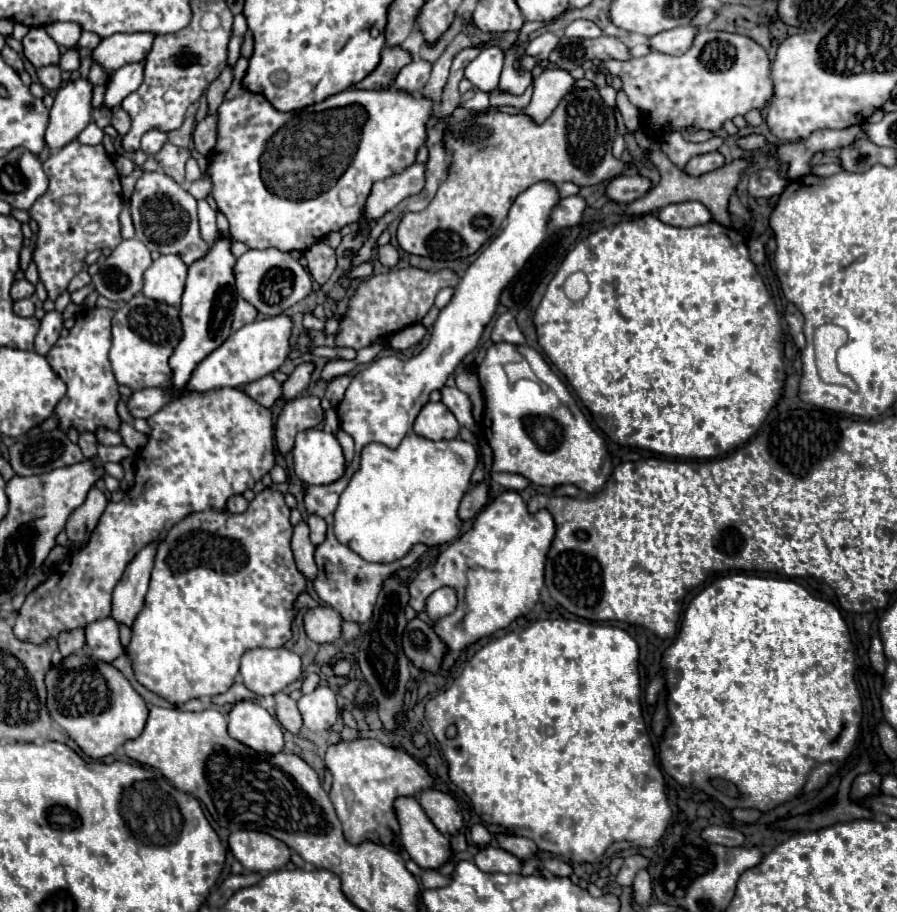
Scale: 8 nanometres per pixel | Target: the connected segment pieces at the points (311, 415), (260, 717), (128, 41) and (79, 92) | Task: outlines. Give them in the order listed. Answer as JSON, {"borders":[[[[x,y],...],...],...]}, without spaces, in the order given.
{"borders":[[[[296,397],[286,403],[278,421],[276,421],[276,445],[282,455],[294,449],[296,433],[318,427],[324,421],[324,409],[320,407],[318,397]]],[[[238,701],[228,715],[228,733],[258,753],[280,753],[284,749],[284,735],[278,719],[264,707]]],[[[114,33],[110,37],[104,37],[92,49],[90,57],[94,63],[102,65],[106,73],[112,73],[126,63],[144,61],[152,47],[152,39],[154,33]]],[[[76,79],[62,85],[56,91],[54,103],[50,107],[46,145],[56,151],[68,141],[74,141],[78,133],[88,125],[92,113],[92,85],[86,79]]]]}

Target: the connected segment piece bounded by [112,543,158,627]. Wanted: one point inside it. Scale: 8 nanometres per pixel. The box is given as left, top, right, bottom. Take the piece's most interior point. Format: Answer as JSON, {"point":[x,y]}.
{"point":[129,594]}

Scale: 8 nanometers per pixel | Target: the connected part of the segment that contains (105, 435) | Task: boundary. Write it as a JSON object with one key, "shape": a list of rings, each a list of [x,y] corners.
{"shape":[[[98,429],[96,439],[98,439],[102,445],[120,445],[120,443],[122,443],[122,437],[120,437],[118,433],[112,433],[112,431],[106,431],[106,429]]]}

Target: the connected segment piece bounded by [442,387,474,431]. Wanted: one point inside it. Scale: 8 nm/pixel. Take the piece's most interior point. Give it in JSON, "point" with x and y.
{"point":[452,397]}

